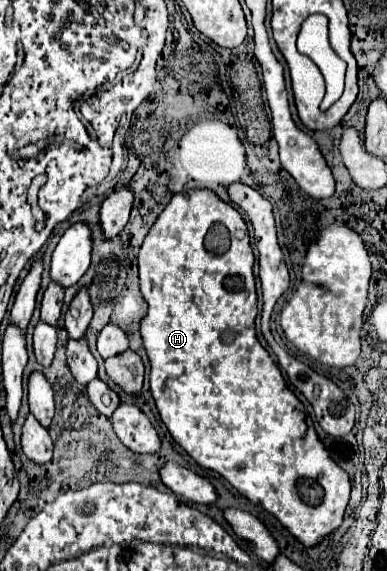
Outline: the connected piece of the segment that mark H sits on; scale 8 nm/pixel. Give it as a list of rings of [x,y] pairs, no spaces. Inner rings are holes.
[[[189,190],[171,198],[139,252],[141,292],[149,304],[147,316],[141,322],[141,336],[151,362],[151,394],[173,440],[199,466],[221,474],[253,504],[273,514],[305,548],[313,548],[341,526],[351,480],[329,458],[315,428],[307,426],[307,410],[301,400],[293,392],[285,394],[287,384],[277,364],[257,340],[253,262],[247,224],[235,208],[219,200],[211,190]],[[215,222],[225,224],[231,236],[231,248],[223,256],[209,254],[203,244],[207,230]]]

